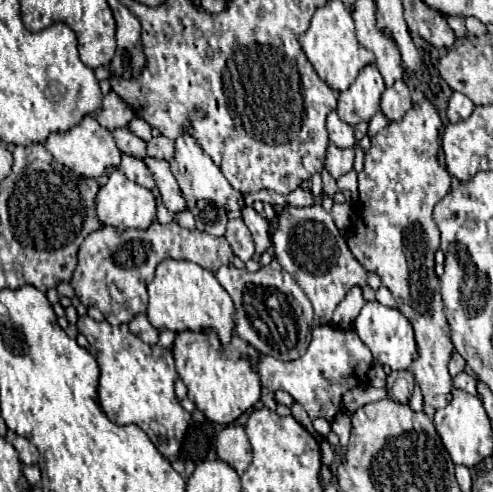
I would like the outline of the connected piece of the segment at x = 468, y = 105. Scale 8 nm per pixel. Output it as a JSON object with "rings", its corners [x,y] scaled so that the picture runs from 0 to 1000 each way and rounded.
{"rings":[[[921,187],[913,207],[909,207],[909,244],[913,248],[933,248],[933,244],[945,244],[957,228],[961,228],[957,203],[949,203],[933,187]]]}

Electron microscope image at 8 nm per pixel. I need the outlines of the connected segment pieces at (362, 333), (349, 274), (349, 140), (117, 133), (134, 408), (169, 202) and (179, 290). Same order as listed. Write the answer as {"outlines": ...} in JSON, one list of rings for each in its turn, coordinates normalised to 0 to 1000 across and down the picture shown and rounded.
{"outlines":[[[[742,614],[726,646],[718,650],[718,671],[726,675],[730,691],[751,707],[767,740],[783,740],[795,752],[832,752],[836,732],[844,732],[844,691],[836,675],[836,659],[803,626],[783,626],[767,614]]],[[[584,415],[584,431],[568,439],[568,463],[552,476],[560,528],[568,541],[592,557],[592,565],[609,577],[609,585],[621,593],[637,622],[637,659],[673,659],[673,638],[690,610],[706,598],[706,585],[718,585],[730,577],[738,585],[742,573],[742,549],[722,533],[722,524],[710,516],[698,476],[677,459],[669,435],[649,419],[592,419]]],[[[673,224],[661,240],[661,260],[665,260],[665,276],[669,289],[682,293],[686,301],[714,301],[722,293],[718,280],[718,260],[710,252],[702,252],[698,244],[690,244],[690,236],[682,232],[682,224]]],[[[260,256],[231,264],[227,276],[231,276],[231,289],[243,301],[243,309],[268,313],[268,317],[296,317],[296,289],[288,280],[280,280],[276,272],[268,272],[268,264]]],[[[158,642],[154,663],[158,675],[183,695],[183,720],[203,744],[199,809],[211,841],[231,862],[284,866],[325,923],[353,935],[389,846],[369,829],[353,801],[361,756],[353,748],[349,715],[325,699],[292,699],[280,683],[264,679],[256,659],[223,663],[215,650],[195,654],[183,642]]],[[[292,321],[292,329],[300,333],[304,350],[312,354],[312,366],[316,366],[316,378],[329,394],[329,411],[333,419],[357,435],[357,431],[373,431],[381,419],[377,419],[377,407],[373,398],[365,398],[365,382],[345,350],[345,337],[341,329],[333,325],[312,325],[312,321]]],[[[333,528],[320,537],[308,573],[300,577],[300,626],[296,642],[320,671],[434,671],[450,695],[462,695],[475,675],[475,622],[462,593],[442,577],[438,561],[394,533]]]]}

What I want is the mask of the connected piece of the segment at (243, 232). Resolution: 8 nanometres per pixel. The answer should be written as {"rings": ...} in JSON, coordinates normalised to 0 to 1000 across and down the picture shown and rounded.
{"rings":[[[471,451],[471,455],[462,459],[458,488],[462,488],[471,512],[475,512],[491,533],[503,533],[503,528],[515,520],[515,488],[511,488],[503,463],[495,459],[495,451]]]}

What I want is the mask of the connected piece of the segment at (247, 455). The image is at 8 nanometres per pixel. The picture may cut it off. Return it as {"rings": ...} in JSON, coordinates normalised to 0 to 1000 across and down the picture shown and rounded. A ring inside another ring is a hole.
{"rings":[[[467,862],[438,890],[442,931],[462,939],[483,963],[491,963],[511,939],[511,907],[499,886],[495,866]]]}

